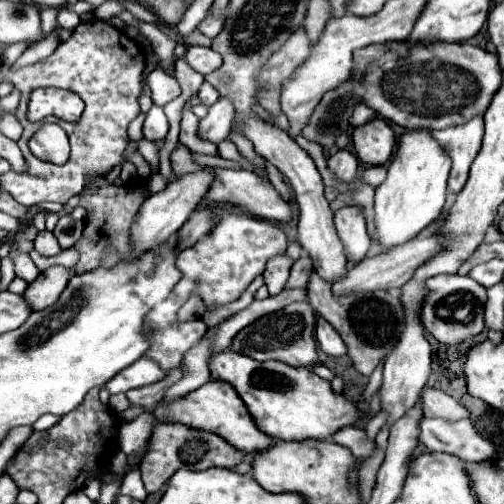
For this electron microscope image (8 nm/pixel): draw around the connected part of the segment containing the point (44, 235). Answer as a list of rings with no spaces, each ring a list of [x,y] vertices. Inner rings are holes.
[[[42,231],[36,235],[36,241],[34,241],[34,249],[42,255],[42,257],[54,257],[62,251],[62,247],[58,245],[56,237],[50,233],[50,231]]]

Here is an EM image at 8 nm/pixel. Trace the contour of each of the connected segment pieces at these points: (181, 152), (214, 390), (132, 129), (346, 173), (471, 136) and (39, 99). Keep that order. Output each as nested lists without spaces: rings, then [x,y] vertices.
[[[178,147],[174,149],[174,153],[170,155],[170,161],[172,161],[172,169],[176,171],[176,175],[184,175],[188,171],[194,171],[194,169],[200,169],[198,165],[192,163],[192,155],[186,147]]]
[[[208,381],[202,387],[198,387],[196,391],[188,393],[188,395],[184,395],[180,399],[160,401],[152,409],[152,413],[154,413],[156,421],[184,423],[184,425],[190,425],[194,429],[212,431],[212,433],[220,435],[222,439],[226,439],[236,449],[242,449],[246,453],[258,453],[258,451],[270,447],[270,443],[272,443],[270,437],[264,437],[264,433],[256,429],[246,405],[242,403],[242,399],[234,391],[234,387],[230,383],[226,383],[226,381]]]
[[[141,112],[138,117],[130,123],[130,127],[128,127],[128,135],[130,135],[132,141],[140,141],[140,139],[142,139],[142,127],[145,118],[146,114]]]
[[[336,151],[330,159],[328,159],[328,167],[330,171],[340,179],[340,181],[350,181],[356,177],[356,169],[358,169],[358,159],[352,151]]]
[[[476,115],[464,125],[452,125],[442,131],[434,131],[434,137],[440,141],[442,147],[446,147],[452,159],[452,171],[448,177],[448,191],[452,195],[456,195],[464,187],[468,179],[468,169],[480,151],[482,135],[484,135],[482,115]]]
[[[36,89],[30,95],[28,103],[28,119],[40,121],[46,115],[56,115],[64,121],[78,123],[84,111],[84,101],[72,91],[58,91],[58,89]]]

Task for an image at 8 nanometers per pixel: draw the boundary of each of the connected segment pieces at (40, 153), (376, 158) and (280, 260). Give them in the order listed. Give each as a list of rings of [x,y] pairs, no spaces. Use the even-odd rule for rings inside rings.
[[[44,123],[30,139],[30,151],[42,161],[62,165],[68,161],[70,153],[68,137],[56,123]]]
[[[374,117],[372,121],[356,127],[352,139],[356,155],[372,167],[387,165],[397,142],[394,131],[382,117]]]
[[[278,255],[268,261],[266,271],[264,271],[264,283],[266,283],[272,297],[284,289],[286,281],[288,281],[290,267],[292,267],[292,261],[286,255]]]

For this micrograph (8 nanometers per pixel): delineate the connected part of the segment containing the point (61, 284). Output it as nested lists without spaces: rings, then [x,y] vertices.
[[[60,265],[48,267],[46,271],[42,271],[34,283],[28,285],[28,289],[24,291],[24,301],[28,303],[28,307],[32,311],[42,311],[50,305],[54,305],[54,301],[60,297],[62,289],[66,287],[68,279],[72,277],[72,271]]]

